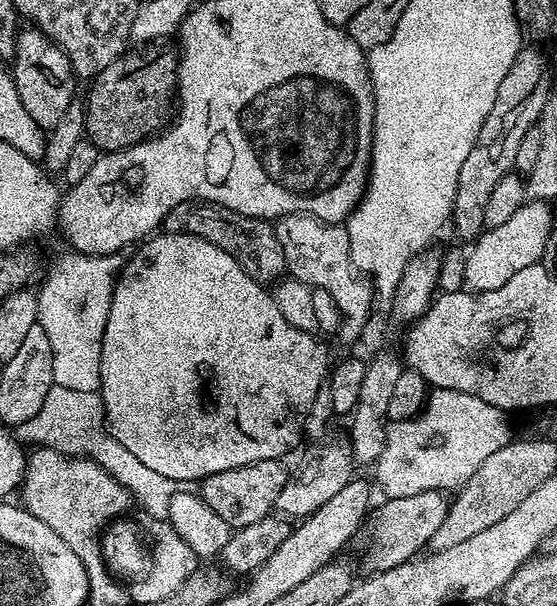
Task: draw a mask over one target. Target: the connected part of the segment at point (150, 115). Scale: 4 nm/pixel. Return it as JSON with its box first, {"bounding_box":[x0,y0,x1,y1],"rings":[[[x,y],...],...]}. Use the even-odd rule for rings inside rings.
{"bounding_box":[85,45,179,152],"rings":[[[145,45],[139,51],[130,50],[120,55],[103,73],[92,80],[89,91],[89,103],[85,108],[85,134],[97,146],[98,152],[126,151],[144,139],[152,139],[166,130],[173,111],[173,90],[179,87],[179,55],[167,45]]]}

